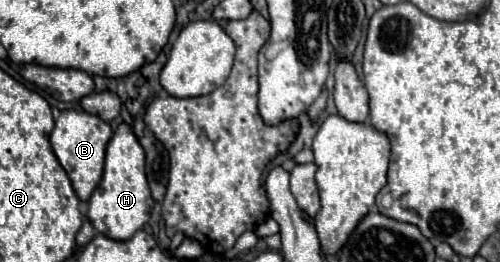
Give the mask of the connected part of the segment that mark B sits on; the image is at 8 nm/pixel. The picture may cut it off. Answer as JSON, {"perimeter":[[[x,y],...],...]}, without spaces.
{"perimeter":[[[65,110],[65,112],[61,112],[61,116],[55,122],[55,128],[51,132],[53,152],[59,158],[61,166],[65,168],[65,172],[73,184],[73,190],[77,192],[77,196],[83,202],[89,200],[89,196],[101,182],[103,164],[105,164],[105,148],[107,148],[107,142],[111,140],[111,134],[113,134],[113,130],[107,122],[103,122],[101,118],[87,114],[87,112]]]}

